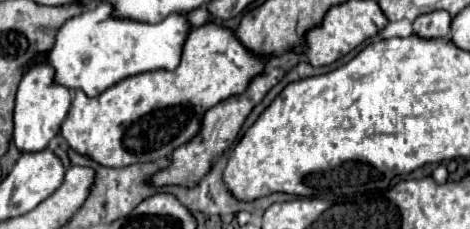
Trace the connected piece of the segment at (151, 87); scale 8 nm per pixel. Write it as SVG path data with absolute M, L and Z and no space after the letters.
M207 22L189 30L181 62L173 72L143 72L117 82L95 98L77 90L61 134L73 150L91 156L103 166L119 168L167 158L175 148L195 138L201 130L201 118L209 108L243 94L251 78L263 72L265 64L267 54L251 54L235 38L233 30L217 22Z

